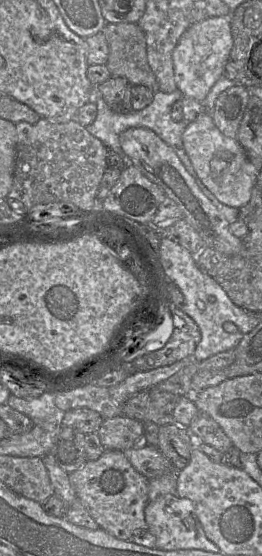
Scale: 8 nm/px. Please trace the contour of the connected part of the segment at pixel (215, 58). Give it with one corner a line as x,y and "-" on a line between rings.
218,16
192,24
179,38
172,54
174,79
184,96
202,102
213,85
223,76
233,46
230,16

